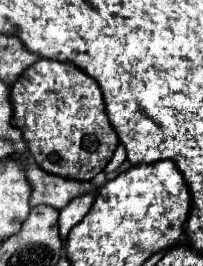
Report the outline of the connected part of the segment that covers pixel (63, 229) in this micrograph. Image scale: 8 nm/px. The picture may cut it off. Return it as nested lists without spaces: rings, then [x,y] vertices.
[[[84,194],[84,196],[74,198],[66,208],[60,210],[60,220],[58,220],[58,224],[60,224],[60,238],[62,238],[62,240],[66,240],[70,228],[76,226],[76,224],[88,214],[92,202],[94,202],[94,196],[92,196],[92,194]]]

